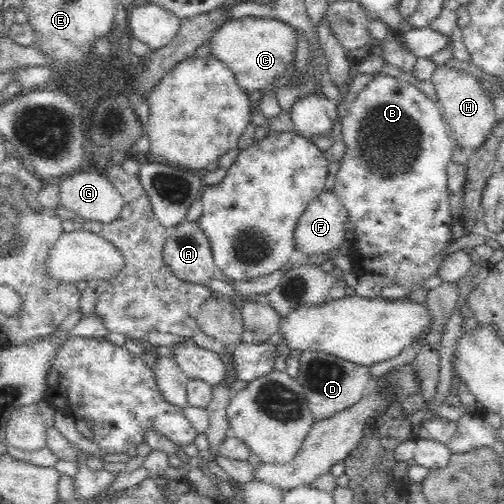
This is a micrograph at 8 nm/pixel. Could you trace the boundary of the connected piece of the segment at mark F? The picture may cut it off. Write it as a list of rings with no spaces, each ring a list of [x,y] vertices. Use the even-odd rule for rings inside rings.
[[[322,191],[314,198],[299,218],[295,228],[295,249],[306,256],[326,254],[350,238],[344,224],[348,221],[346,209],[337,191]]]

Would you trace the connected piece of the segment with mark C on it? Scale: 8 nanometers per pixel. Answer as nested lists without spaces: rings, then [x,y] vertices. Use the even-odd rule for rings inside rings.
[[[244,17],[227,20],[216,28],[210,36],[212,57],[226,65],[238,82],[238,86],[246,93],[265,89],[277,82],[280,76],[286,74],[286,68],[294,60],[297,50],[298,32],[277,19],[261,17]]]

